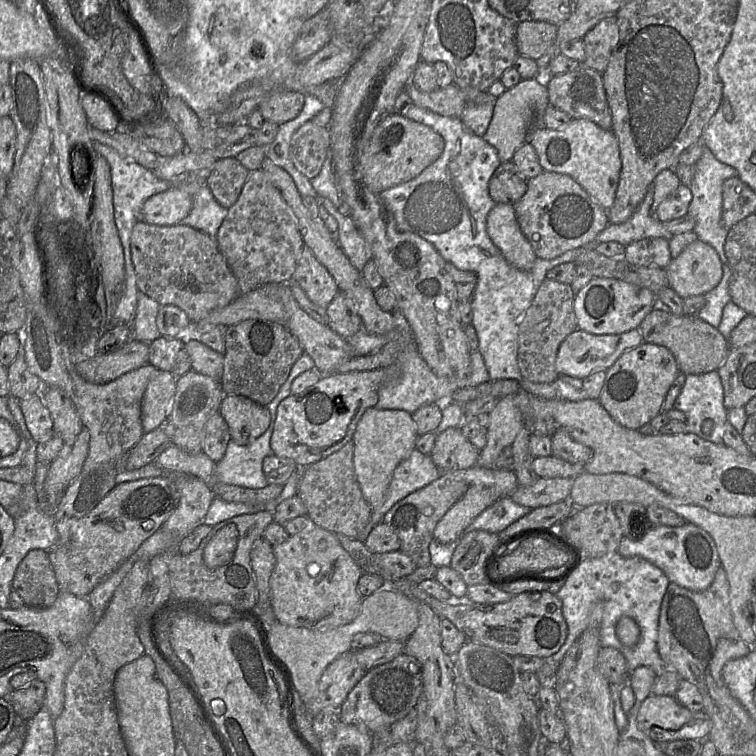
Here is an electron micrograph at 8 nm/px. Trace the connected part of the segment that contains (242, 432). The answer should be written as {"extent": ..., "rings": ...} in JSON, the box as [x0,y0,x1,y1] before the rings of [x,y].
{"extent":[219,394,270,446],"rings":[[[224,394],[219,413],[228,425],[231,439],[241,446],[261,436],[270,422],[266,406],[239,395]]]}

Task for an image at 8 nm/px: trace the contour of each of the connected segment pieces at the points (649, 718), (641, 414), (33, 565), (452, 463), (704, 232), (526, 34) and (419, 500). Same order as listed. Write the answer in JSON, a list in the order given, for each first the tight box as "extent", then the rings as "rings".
[{"extent":[637,694,713,743],"rings":[[[654,694],[642,702],[637,724],[656,743],[708,738],[713,726],[706,712],[691,710],[674,696]]]},{"extent":[599,341,679,430],"rings":[[[643,341],[636,348],[623,353],[617,361],[607,369],[599,402],[618,424],[629,429],[638,430],[662,412],[667,392],[679,373],[677,362],[669,349]]]},{"extent":[12,549,60,609],"rings":[[[33,549],[27,553],[16,569],[12,581],[12,590],[19,595],[25,606],[45,609],[53,605],[60,593],[60,589],[47,551]]]},{"extent":[430,427,480,471],"rings":[[[450,427],[436,434],[430,456],[441,471],[455,471],[477,465],[479,454],[480,450],[464,436],[460,427]]]},{"extent":[687,145,738,265],"rings":[[[704,145],[703,153],[695,164],[695,175],[690,185],[693,194],[687,215],[695,220],[693,231],[697,234],[698,239],[710,244],[723,263],[728,265],[729,261],[725,253],[725,242],[729,229],[722,225],[722,206],[723,206],[723,183],[732,177],[738,176],[735,168],[720,162],[713,153]]]},{"extent":[516,21,558,59],"rings":[[[546,21],[517,23],[516,44],[520,55],[541,59],[555,45],[558,26]]]},{"extent":[382,474,470,567],"rings":[[[442,474],[437,480],[419,489],[399,502],[397,502],[383,517],[382,522],[393,529],[397,534],[401,547],[400,551],[410,557],[417,567],[425,567],[430,564],[429,555],[429,544],[433,539],[434,529],[439,522],[439,520],[444,516],[444,514],[455,505],[468,490],[470,485],[464,481],[457,480],[451,475]]]}]

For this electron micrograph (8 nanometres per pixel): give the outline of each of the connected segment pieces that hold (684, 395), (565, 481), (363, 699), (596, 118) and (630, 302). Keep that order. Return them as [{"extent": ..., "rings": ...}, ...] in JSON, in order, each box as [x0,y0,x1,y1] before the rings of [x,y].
[{"extent":[674,371,728,444],"rings":[[[717,371],[686,375],[685,384],[674,403],[674,409],[686,415],[687,432],[694,433],[707,441],[723,444],[728,410],[724,405],[724,389]]]},{"extent":[510,478,572,509],"rings":[[[542,478],[530,486],[519,486],[510,496],[517,504],[534,509],[569,500],[572,478]]]},{"extent":[339,653,421,732],"rings":[[[402,653],[392,661],[367,671],[339,708],[339,721],[364,725],[369,732],[374,732],[403,719],[416,707],[421,692],[421,666],[414,657]]]},{"extent":[545,65,612,130],"rings":[[[581,65],[569,73],[550,75],[545,83],[550,105],[566,112],[572,119],[587,119],[605,130],[612,130],[612,116],[600,72]]]},{"extent":[574,278,657,335],"rings":[[[593,278],[574,298],[577,327],[596,335],[621,334],[639,328],[643,319],[654,309],[657,294],[647,288],[614,278]]]}]

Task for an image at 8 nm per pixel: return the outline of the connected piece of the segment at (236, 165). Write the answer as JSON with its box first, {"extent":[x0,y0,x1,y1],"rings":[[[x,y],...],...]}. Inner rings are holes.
{"extent":[206,157,250,209],"rings":[[[235,157],[217,160],[206,173],[206,185],[226,209],[237,201],[250,172]]]}

